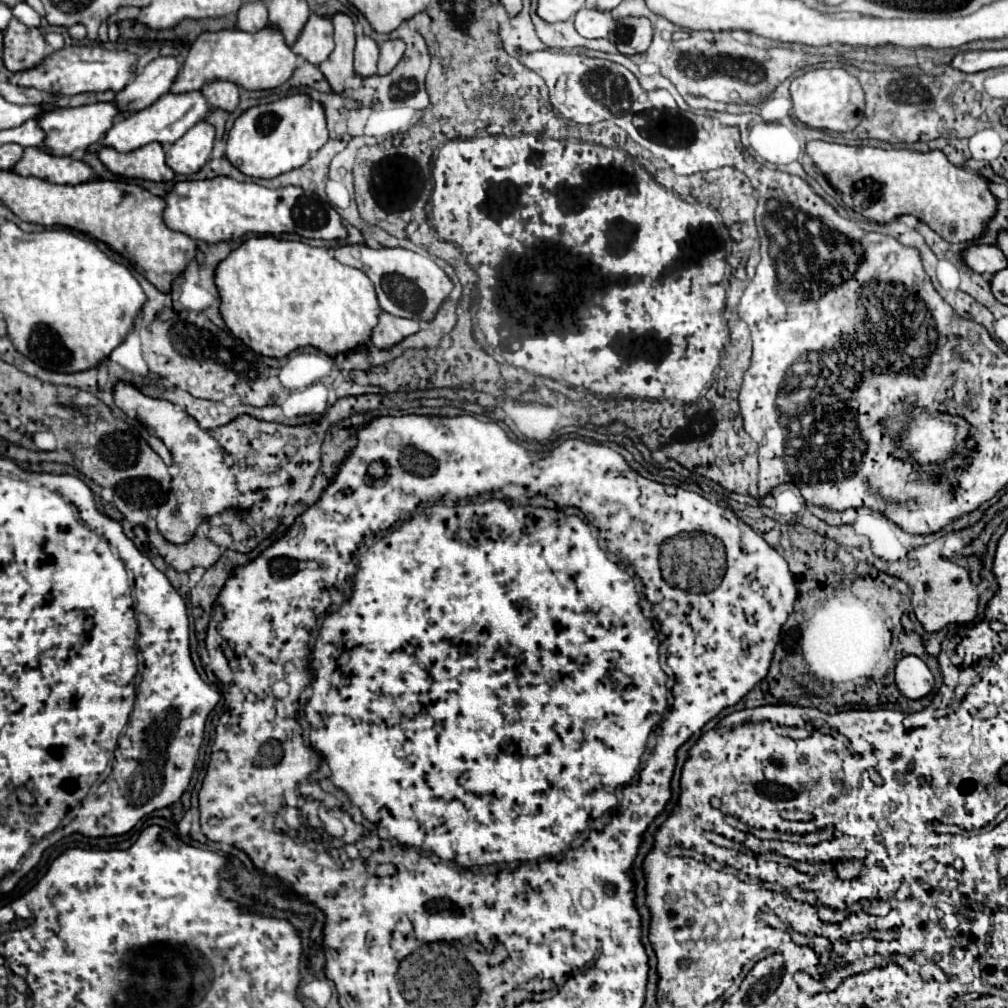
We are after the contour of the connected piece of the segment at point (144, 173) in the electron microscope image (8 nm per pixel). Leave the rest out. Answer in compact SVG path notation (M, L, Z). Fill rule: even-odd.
M156 141L128 153L102 147L98 157L110 171L122 177L140 177L150 181L172 181L174 177L174 171L164 161L164 149Z

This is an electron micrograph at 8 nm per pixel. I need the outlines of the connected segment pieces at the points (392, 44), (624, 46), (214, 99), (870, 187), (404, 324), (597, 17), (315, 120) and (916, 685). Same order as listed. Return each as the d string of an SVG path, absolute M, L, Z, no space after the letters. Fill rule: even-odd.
M392 39L380 45L380 59L378 59L378 73L386 75L392 71L392 67L402 59L404 53L404 41L402 39Z
M622 17L616 21L616 47L624 55L644 53L652 43L652 25L646 17Z
M208 81L202 87L204 95L208 95L208 101L212 103L212 107L224 109L224 111L234 111L238 105L238 87L230 81Z
M818 139L806 143L806 153L812 157L814 165L826 175L828 183L842 195L846 207L876 223L888 223L900 215L916 215L944 241L966 243L978 239L986 227L986 221L996 213L996 197L990 193L986 181L968 169L952 165L948 157L938 149L920 153L912 149L880 149L870 145L850 147Z
M382 311L378 315L378 325L372 329L370 343L378 349L388 349L388 347L400 343L410 333L416 333L418 329L420 329L420 325L416 319L404 319L404 317L396 317L392 313Z
M580 9L574 17L576 31L588 39L608 37L610 33L610 17L604 11L596 9Z
M294 93L278 101L246 109L228 133L226 157L244 175L272 179L304 165L314 151L328 141L326 111L306 93Z
M906 655L896 663L896 687L908 699L920 699L934 687L934 677L926 663L916 655Z

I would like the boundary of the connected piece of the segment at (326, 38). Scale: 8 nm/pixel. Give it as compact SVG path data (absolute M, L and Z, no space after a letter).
M312 13L304 29L300 31L296 43L292 45L292 51L296 51L296 55L304 57L306 61L320 65L334 51L332 33L334 33L332 19Z

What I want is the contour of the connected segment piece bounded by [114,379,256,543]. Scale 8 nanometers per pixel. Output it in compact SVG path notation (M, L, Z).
M122 379L114 385L114 403L128 417L138 419L142 425L146 425L150 435L160 437L168 445L174 463L180 467L170 483L170 497L160 507L160 513L156 517L160 533L170 543L186 543L196 533L196 527L210 515L216 515L230 507L246 509L248 501L256 499L254 495L242 495L236 489L236 479L234 475L230 475L230 469L224 463L224 451L220 449L220 445L180 407L166 399L150 397L136 385Z

